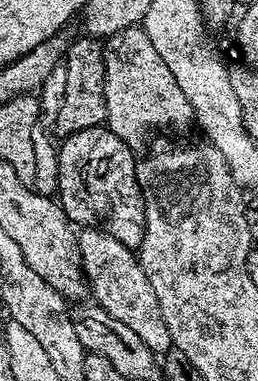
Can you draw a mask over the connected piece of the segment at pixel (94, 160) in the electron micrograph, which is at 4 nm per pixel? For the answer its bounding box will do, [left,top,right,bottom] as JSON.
[58,126,144,250]

